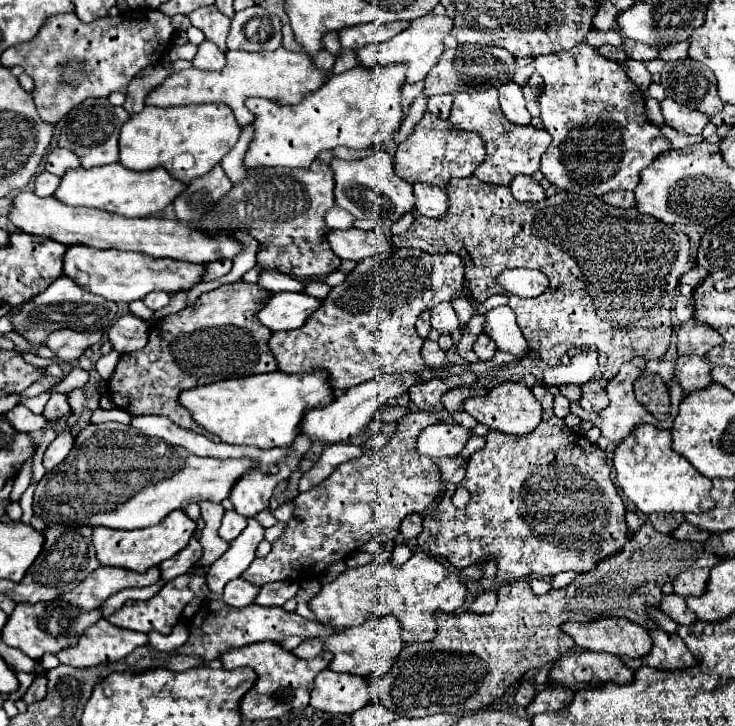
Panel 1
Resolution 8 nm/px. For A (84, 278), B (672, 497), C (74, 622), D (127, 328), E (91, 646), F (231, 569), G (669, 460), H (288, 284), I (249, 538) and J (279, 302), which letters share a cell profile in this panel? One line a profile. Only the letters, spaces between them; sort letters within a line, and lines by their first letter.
A
B G
C
D
E
F I
H
J

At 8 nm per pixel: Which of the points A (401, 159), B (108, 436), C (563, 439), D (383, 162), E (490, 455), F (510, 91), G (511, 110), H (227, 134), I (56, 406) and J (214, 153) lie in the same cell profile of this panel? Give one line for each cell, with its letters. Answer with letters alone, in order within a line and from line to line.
A
B
C E
D
F G
H J
I

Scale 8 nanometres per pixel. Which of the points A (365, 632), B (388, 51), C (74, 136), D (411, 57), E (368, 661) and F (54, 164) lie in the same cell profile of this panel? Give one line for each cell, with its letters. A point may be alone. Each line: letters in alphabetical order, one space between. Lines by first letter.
A E
B D
C
F

